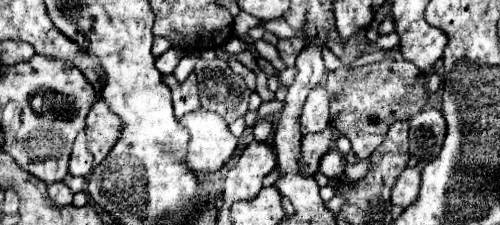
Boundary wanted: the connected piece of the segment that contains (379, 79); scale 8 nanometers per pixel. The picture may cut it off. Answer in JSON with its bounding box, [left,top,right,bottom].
[326,50,428,164]

